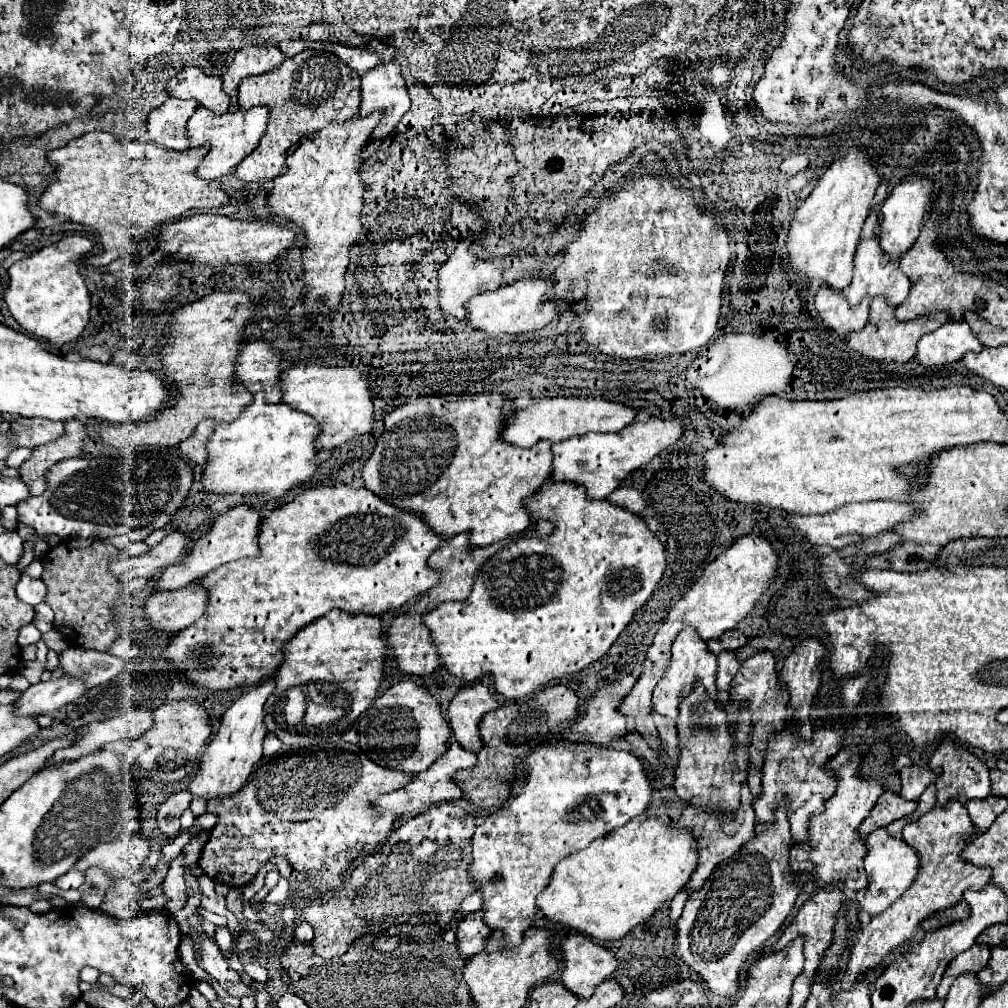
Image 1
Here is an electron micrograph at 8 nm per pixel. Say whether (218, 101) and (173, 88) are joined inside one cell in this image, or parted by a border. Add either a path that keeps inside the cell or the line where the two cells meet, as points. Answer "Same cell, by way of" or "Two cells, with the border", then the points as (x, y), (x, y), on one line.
Same cell, by way of (183, 87)

